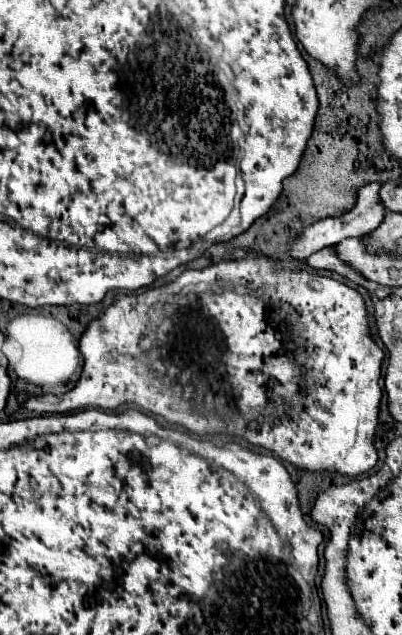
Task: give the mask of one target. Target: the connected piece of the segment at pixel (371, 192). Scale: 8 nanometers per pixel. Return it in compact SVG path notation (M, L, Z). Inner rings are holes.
M369 183L365 187L359 189L359 197L357 197L357 203L351 211L339 215L339 217L329 217L329 219L321 219L309 227L305 227L289 245L287 245L287 255L291 259L307 259L311 253L323 249L323 247L329 247L329 245L337 245L339 241L347 239L347 237L361 237L361 235L367 235L371 233L373 229L379 227L379 221L383 221L385 217L385 209L381 205L381 199L377 197L379 195L379 187L381 183Z

